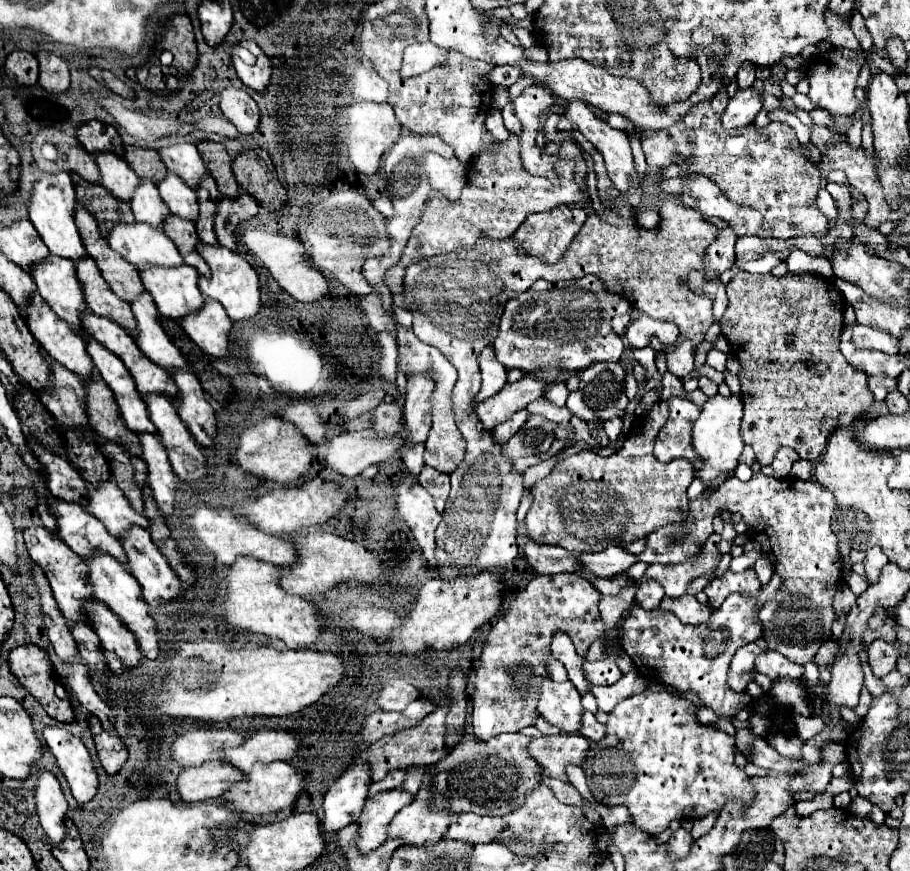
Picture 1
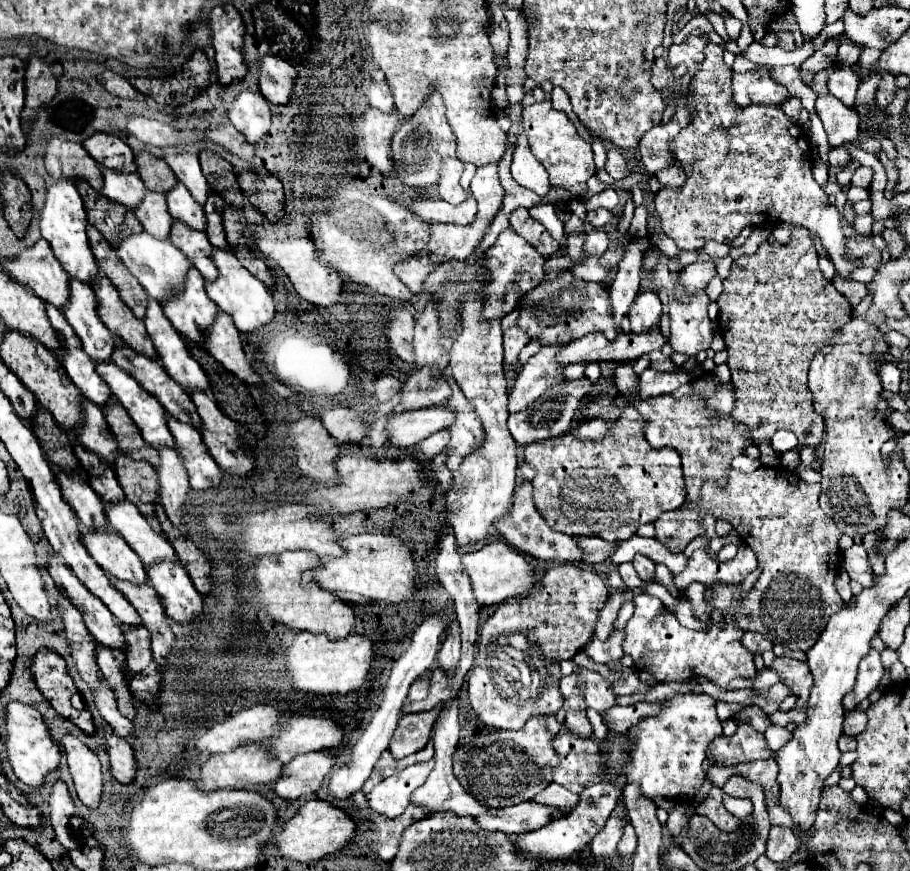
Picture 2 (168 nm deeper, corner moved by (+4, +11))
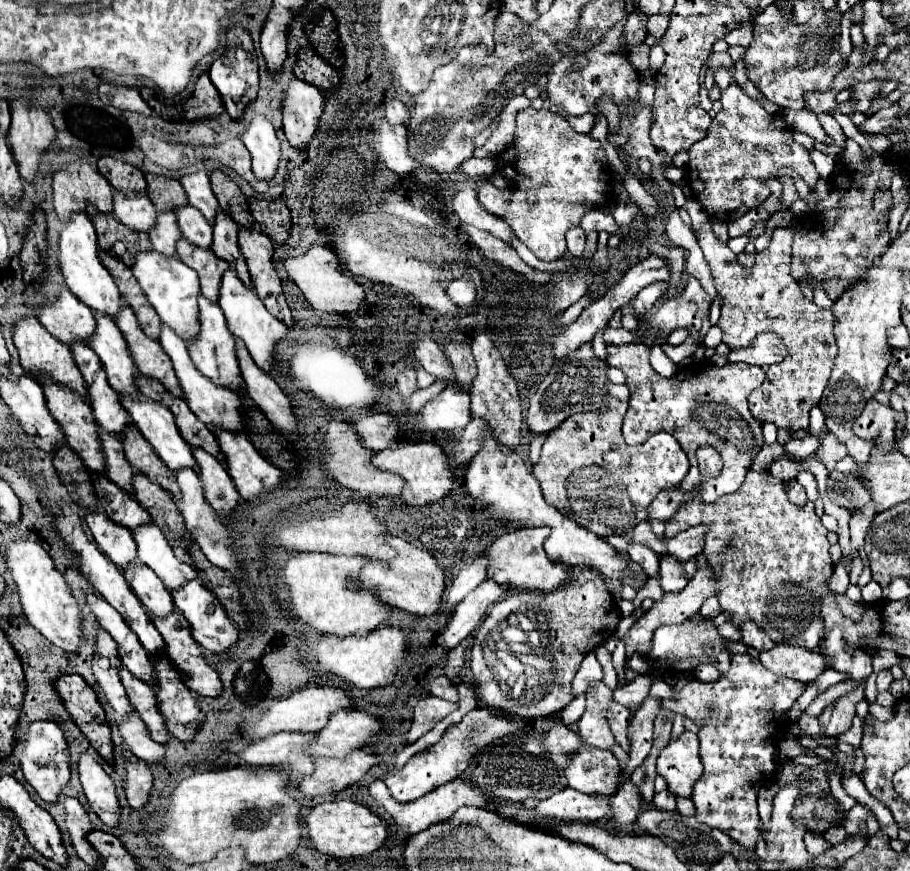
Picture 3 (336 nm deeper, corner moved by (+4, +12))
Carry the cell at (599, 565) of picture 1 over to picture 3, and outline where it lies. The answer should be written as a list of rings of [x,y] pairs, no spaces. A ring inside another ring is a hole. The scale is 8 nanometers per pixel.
[[[700,525],[688,531],[682,531],[672,539],[664,539],[666,555],[676,557],[678,561],[688,561],[702,551],[702,539],[704,539],[704,527]]]

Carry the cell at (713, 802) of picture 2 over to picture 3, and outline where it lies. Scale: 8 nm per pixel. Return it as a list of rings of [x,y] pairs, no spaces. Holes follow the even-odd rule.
[[[732,653],[730,659],[730,671],[722,673],[716,683],[692,679],[674,699],[664,699],[662,707],[672,713],[682,713],[702,725],[698,737],[704,773],[692,793],[696,819],[728,833],[734,841],[752,849],[756,847],[760,825],[756,795],[778,769],[774,761],[778,741],[786,733],[786,723],[790,723],[786,711],[802,695],[806,685],[772,673],[760,659],[750,655]],[[708,707],[716,707],[718,711],[710,713]]]

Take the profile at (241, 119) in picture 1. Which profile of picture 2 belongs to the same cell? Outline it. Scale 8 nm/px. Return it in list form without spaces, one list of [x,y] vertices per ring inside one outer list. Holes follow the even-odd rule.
[[[242,92],[228,112],[230,122],[244,134],[248,144],[258,144],[264,134],[270,130],[272,112],[268,108],[268,100],[260,92]]]

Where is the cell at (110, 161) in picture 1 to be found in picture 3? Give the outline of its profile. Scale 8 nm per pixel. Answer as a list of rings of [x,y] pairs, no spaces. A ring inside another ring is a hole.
[[[114,189],[114,217],[124,225],[146,231],[156,219],[156,209],[146,193],[124,193]]]

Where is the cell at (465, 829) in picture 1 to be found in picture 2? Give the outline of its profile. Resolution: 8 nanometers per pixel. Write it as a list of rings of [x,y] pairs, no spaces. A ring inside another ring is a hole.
[[[522,802],[504,808],[500,814],[476,816],[476,822],[484,830],[500,830],[504,834],[520,834],[528,830],[538,830],[552,820],[552,806]]]

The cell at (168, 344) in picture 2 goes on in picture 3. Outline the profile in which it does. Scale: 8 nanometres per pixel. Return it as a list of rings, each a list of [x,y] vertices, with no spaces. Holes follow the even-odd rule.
[[[162,323],[162,331],[160,331],[160,345],[162,349],[166,351],[166,355],[172,359],[174,363],[174,371],[176,371],[176,377],[180,381],[180,387],[182,387],[182,393],[184,393],[184,399],[188,403],[188,407],[192,409],[192,413],[202,421],[206,423],[208,427],[212,425],[222,425],[222,427],[228,427],[230,431],[242,431],[244,429],[244,423],[242,423],[242,415],[240,415],[240,401],[238,401],[238,395],[226,387],[220,387],[216,385],[212,379],[204,377],[194,365],[192,365],[192,359],[188,357],[188,349],[184,345],[184,341],[180,341],[180,337],[176,333],[172,333],[172,329],[168,325]]]

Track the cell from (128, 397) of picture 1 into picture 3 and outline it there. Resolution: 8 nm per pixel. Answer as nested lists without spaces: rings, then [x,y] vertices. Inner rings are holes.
[[[138,395],[138,397],[120,397],[120,403],[122,407],[128,411],[128,415],[132,417],[132,421],[138,425],[140,433],[144,435],[144,439],[154,447],[154,451],[158,453],[158,457],[174,471],[174,469],[180,469],[180,467],[192,467],[192,469],[198,469],[196,467],[196,459],[192,457],[192,449],[188,447],[188,443],[180,437],[180,431],[176,429],[176,423],[174,423],[174,417],[172,417],[172,411],[164,409],[164,405],[156,403],[156,401],[150,401],[148,397],[144,395]]]

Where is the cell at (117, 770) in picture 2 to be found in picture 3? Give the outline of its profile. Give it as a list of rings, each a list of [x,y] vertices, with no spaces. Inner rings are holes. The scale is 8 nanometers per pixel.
[[[124,751],[124,769],[126,769],[126,797],[128,805],[140,809],[148,801],[148,793],[152,789],[152,773],[146,769],[144,761],[136,759],[130,751]]]

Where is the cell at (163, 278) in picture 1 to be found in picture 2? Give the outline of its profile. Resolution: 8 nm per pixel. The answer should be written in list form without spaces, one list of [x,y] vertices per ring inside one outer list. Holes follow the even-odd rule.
[[[196,268],[188,270],[184,292],[178,298],[166,302],[162,308],[172,326],[194,344],[204,344],[204,334],[220,310],[216,302],[208,298],[204,290],[204,278],[196,272]]]

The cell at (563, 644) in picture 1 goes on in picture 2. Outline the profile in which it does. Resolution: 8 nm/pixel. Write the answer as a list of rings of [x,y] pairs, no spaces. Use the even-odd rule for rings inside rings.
[[[580,668],[578,674],[586,680],[584,700],[588,708],[594,708],[600,716],[604,716],[604,710],[610,710],[612,706],[616,706],[616,694],[612,686],[608,686],[608,682],[598,672]]]

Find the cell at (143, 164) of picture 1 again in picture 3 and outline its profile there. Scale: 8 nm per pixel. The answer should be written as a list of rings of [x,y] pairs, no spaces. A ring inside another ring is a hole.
[[[146,173],[146,183],[148,183],[148,187],[146,187],[148,197],[150,197],[150,201],[154,203],[154,207],[158,211],[176,209],[176,207],[188,203],[186,201],[188,199],[186,197],[186,191],[180,185],[180,181],[176,181],[176,179]]]

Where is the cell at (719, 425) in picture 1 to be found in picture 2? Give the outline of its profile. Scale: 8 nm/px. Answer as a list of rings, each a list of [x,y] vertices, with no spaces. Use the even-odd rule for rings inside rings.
[[[722,388],[720,392],[716,392],[716,396],[712,396],[706,402],[706,406],[712,408],[712,410],[716,410],[718,414],[730,414],[732,408],[734,408],[734,390]]]

